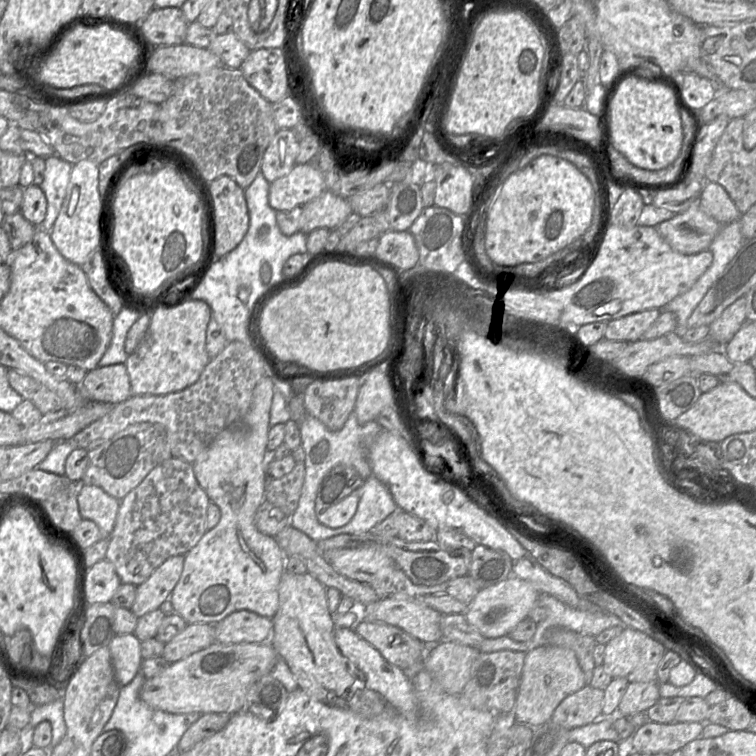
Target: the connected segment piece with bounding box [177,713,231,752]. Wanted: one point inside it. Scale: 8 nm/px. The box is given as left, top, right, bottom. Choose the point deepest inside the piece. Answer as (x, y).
(208, 724)

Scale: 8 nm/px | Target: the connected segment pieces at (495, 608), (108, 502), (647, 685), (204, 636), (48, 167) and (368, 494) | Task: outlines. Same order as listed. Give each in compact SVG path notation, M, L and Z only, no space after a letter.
M510 576L495 585L481 588L463 614L468 624L479 631L484 638L506 636L521 621L528 618L540 594L529 582Z
M80 483L77 502L82 519L96 523L102 539L108 539L115 526L120 501L100 487Z
M629 682L618 705L617 714L631 716L645 713L660 698L658 685L658 682Z
M188 624L181 633L165 644L162 657L169 663L177 662L215 642L214 624Z
M58 155L45 158L44 179L40 188L47 199L47 210L41 228L48 232L53 228L62 207L71 171L72 164Z
M371 474L362 485L362 495L354 517L343 529L345 532L365 533L397 509L387 486Z

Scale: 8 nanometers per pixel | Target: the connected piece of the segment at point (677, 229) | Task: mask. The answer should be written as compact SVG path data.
M697 206L661 222L656 228L673 250L690 255L708 249L721 226Z

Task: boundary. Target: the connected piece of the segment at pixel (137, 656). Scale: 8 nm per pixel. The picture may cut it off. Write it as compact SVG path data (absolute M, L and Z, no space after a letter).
M134 634L116 635L108 646L116 680L125 686L141 668L141 641Z

